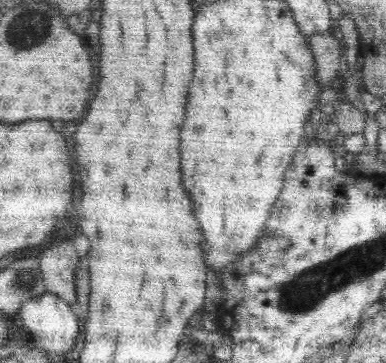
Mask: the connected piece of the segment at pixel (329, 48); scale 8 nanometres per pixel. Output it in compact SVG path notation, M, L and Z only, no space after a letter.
M332 30L307 37L311 53L315 57L315 77L319 85L325 88L336 76L339 76L339 60L341 60L341 44Z

